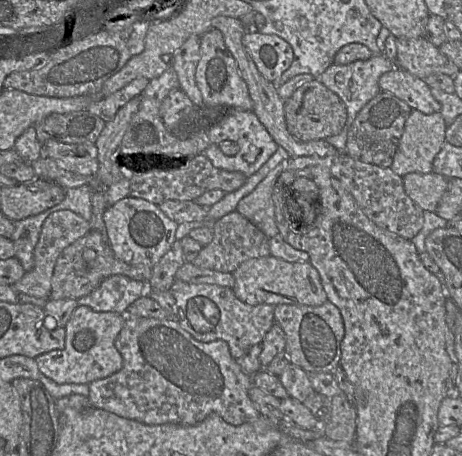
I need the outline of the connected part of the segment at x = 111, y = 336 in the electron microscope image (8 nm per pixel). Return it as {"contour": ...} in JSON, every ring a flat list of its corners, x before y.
{"contour":[[78,305,65,325,65,346,62,350,52,350,34,358,42,374,58,384,89,384,118,372,123,366,123,358,115,347,126,315,115,312,97,312,85,305]]}

